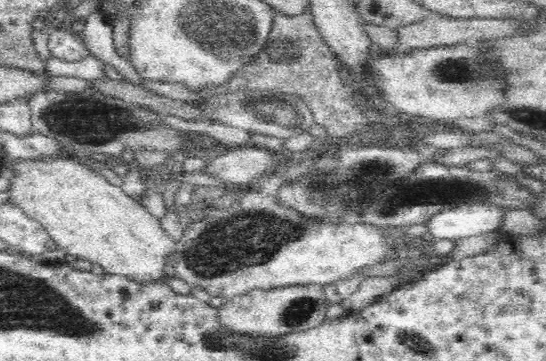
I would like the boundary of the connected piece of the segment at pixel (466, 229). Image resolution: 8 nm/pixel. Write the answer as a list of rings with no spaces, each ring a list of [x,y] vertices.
[[[490,203],[462,204],[434,215],[428,221],[428,227],[432,237],[457,242],[468,237],[502,232],[505,212],[504,208]]]

